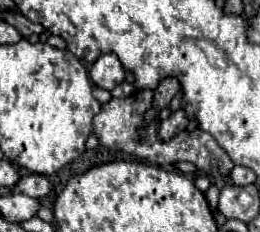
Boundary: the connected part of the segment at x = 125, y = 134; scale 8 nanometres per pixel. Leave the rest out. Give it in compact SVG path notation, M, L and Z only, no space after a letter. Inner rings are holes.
M142 90L142 92L134 92L134 96L128 96L128 98L112 98L110 102L102 104L102 110L94 116L92 120L92 126L94 126L94 134L96 138L100 140L102 146L106 148L112 148L112 150L124 150L136 158L142 158L150 164L158 164L158 166L174 166L176 162L192 162L198 166L200 172L208 174L208 176L228 176L230 170L234 168L234 164L230 162L230 156L226 154L224 148L218 146L218 142L208 134L208 132L202 132L202 130L182 130L178 132L172 140L168 142L162 142L158 140L158 124L160 124L160 118L152 120L152 122L146 122L144 120L144 114L150 110L152 106L152 98L154 98L154 92L152 90Z

